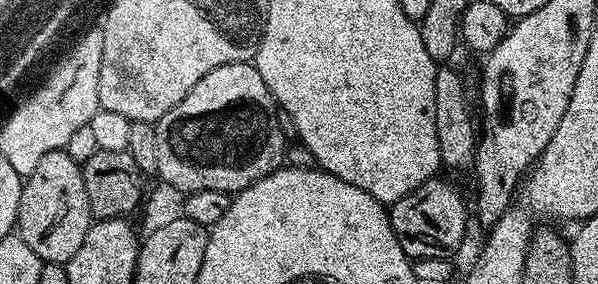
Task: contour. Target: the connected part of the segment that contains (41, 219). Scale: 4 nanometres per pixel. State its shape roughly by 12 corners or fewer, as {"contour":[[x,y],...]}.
{"contour":[[45,154],[21,190],[17,234],[66,266],[92,223],[81,165]]}

